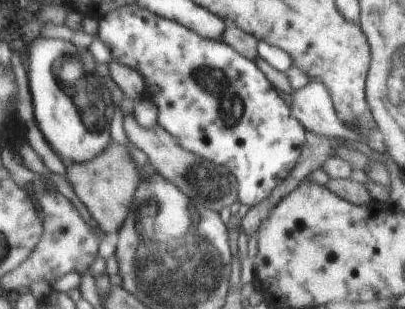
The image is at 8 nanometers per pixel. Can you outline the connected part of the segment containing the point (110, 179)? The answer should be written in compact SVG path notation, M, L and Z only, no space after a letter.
M113 142L105 153L101 153L95 160L86 163L72 163L67 166L67 178L79 200L85 205L90 215L102 228L104 233L115 233L121 229L121 223L127 215L127 209L133 199L139 183L137 169L127 153L127 149L119 143Z

